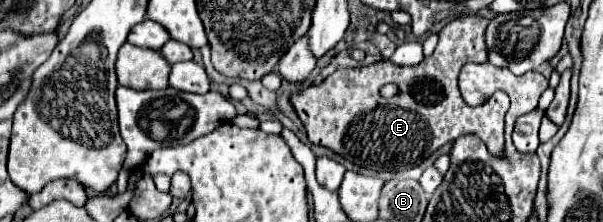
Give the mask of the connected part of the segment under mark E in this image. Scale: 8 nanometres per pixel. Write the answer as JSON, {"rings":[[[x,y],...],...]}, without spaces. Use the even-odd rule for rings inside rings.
{"rings":[[[460,16],[446,22],[438,36],[438,46],[430,58],[424,58],[418,66],[394,66],[386,60],[380,60],[370,66],[362,68],[348,68],[336,70],[320,84],[312,84],[304,90],[298,90],[290,96],[290,102],[302,120],[308,140],[316,146],[326,146],[336,154],[344,156],[346,160],[380,170],[408,170],[422,160],[426,160],[434,150],[440,146],[454,142],[464,134],[476,134],[486,146],[490,148],[493,156],[503,156],[504,151],[504,114],[510,108],[508,94],[494,94],[488,104],[482,106],[468,106],[458,90],[458,72],[466,62],[486,62],[486,44],[484,44],[484,30],[488,26],[486,18],[480,16]],[[384,84],[398,84],[398,94],[392,98],[380,96],[380,88]]]}

